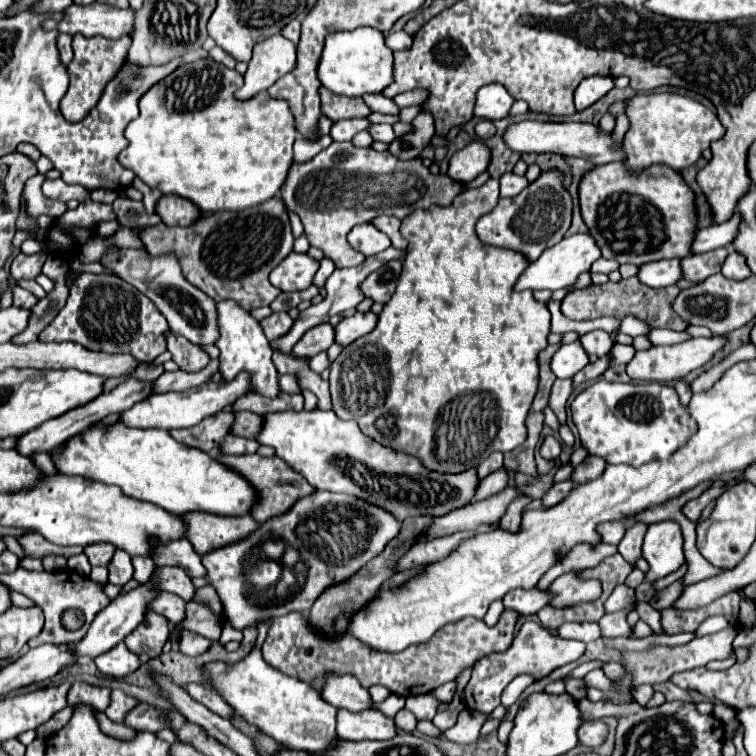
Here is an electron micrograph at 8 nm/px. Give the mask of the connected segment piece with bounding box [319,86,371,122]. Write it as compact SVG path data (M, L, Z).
M323 86L319 88L319 96L321 96L321 114L331 118L333 122L345 118L365 118L371 112L363 102L363 98L337 96Z

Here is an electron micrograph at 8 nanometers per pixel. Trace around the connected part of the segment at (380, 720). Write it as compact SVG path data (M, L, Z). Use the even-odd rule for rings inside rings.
M337 710L337 736L343 740L389 740L395 730L395 722L379 710L357 714Z

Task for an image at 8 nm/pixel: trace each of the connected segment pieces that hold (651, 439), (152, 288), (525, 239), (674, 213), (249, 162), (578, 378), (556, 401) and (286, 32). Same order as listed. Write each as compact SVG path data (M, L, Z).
M607 380L593 382L573 400L571 418L589 454L601 456L609 464L629 464L635 468L671 456L671 452L681 448L691 438L691 432L695 432L695 422L679 404L675 390L659 382L645 386Z
M111 250L103 260L107 268L111 268L117 276L139 288L151 302L159 308L159 312L167 318L169 328L173 334L185 336L193 344L215 344L219 338L219 324L217 324L217 308L215 302L201 292L199 288L187 284L183 280L179 262L175 256L157 256L151 258L145 250Z
M549 168L541 172L539 178L531 182L519 196L499 198L497 208L477 220L475 232L479 240L483 244L519 250L531 262L537 260L545 248L561 242L565 232L571 226L573 198L569 190L563 186L563 180L565 180L565 174L559 168Z
M609 162L595 166L589 174L583 176L579 184L579 202L581 216L589 228L589 234L597 240L605 258L615 258L619 264L647 264L663 258L687 258L693 254L691 244L697 232L697 206L695 192L687 186L683 176L671 168L649 168L639 176L629 176L623 172L621 162Z
M205 58L205 60L195 60L195 62L183 62L179 64L179 68L175 68L169 76L165 76L163 80L159 80L157 84L153 84L141 98L139 98L139 116L135 120L131 120L125 128L125 138L129 140L129 146L117 156L119 164L131 172L135 172L137 178L141 178L147 186L151 188L161 188L163 194L175 194L181 198L191 200L195 206L199 206L205 212L217 212L217 210L245 210L251 208L255 204L261 204L263 200L269 200L271 196L277 194L277 190L283 186L287 172L293 164L293 142L297 136L295 130L295 120L293 114L289 110L287 100L277 100L271 98L267 92L259 92L257 96L253 96L247 102L241 102L235 98L235 90L243 84L243 76L237 70L231 70L219 62L215 62L213 58Z
M607 356L599 358L597 362L591 362L591 364L587 364L583 370L579 370L579 372L573 376L573 388L577 388L581 382L589 382L589 380L599 378L605 370L607 370Z
M555 380L551 388L551 396L549 396L549 408L557 414L561 424L565 424L565 418L567 418L565 404L569 394L571 394L571 380Z
M291 20L289 24L287 24L287 28L283 28L281 30L281 36L285 36L287 40L291 40L293 44L297 44L299 42L299 20Z

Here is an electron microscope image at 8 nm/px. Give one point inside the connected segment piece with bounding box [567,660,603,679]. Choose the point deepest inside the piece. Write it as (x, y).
(581, 671)

